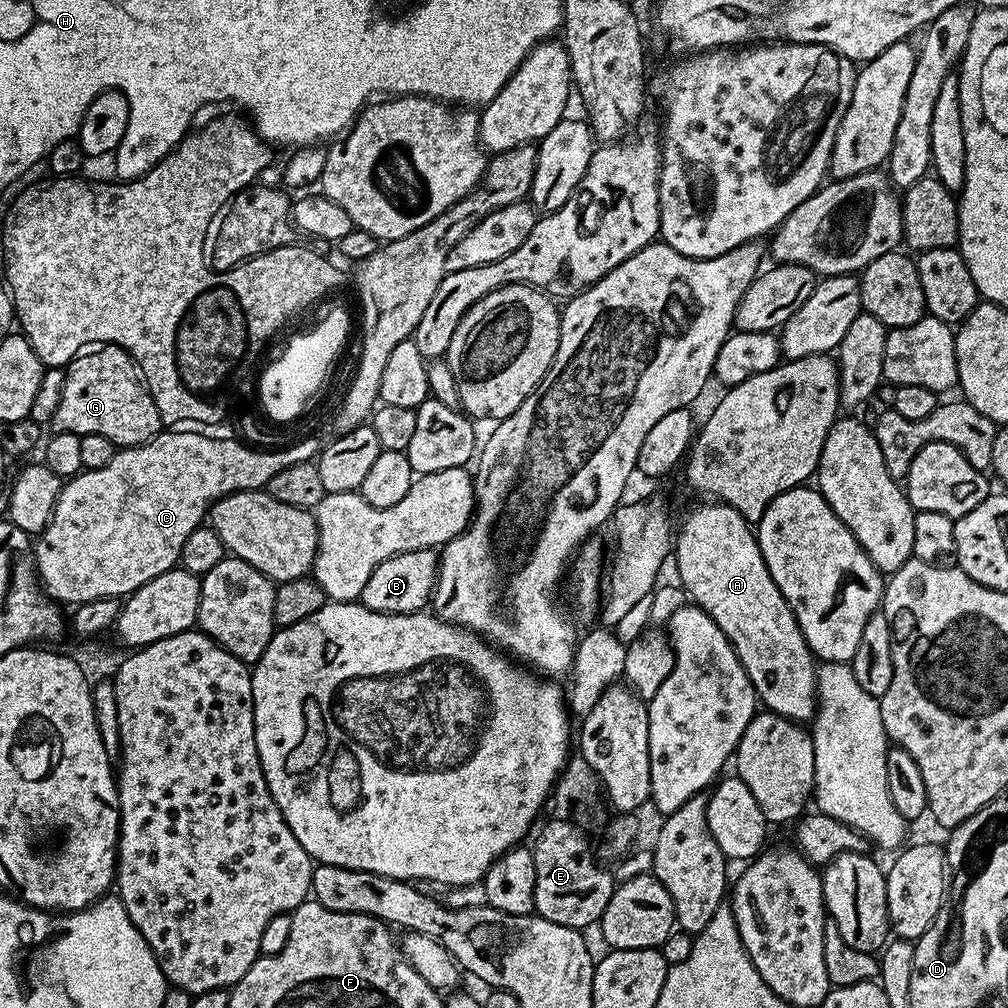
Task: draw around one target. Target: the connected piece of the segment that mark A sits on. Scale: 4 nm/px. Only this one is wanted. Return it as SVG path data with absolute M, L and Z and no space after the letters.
M719 502L704 503L708 504L698 505L697 508L681 522L680 533L677 531L674 536L676 572L680 575L680 580L684 583L685 590L692 595L689 596L691 603L702 610L706 610L706 614L710 614L710 618L718 626L718 630L722 630L722 634L726 634L726 638L731 642L733 650L736 651L736 657L742 662L742 666L754 686L759 703L763 705L767 711L776 712L779 716L785 716L788 720L795 720L797 722L811 721L816 715L816 706L818 703L818 697L816 695L816 669L818 667L818 660L817 657L813 656L812 647L806 642L806 638L800 629L800 624L796 620L796 615L790 610L790 606L786 602L782 590L778 590L774 578L770 578L770 570L762 558L762 550L760 549L760 543L756 541L756 533L753 525L738 510L734 510L728 504L721 504Z

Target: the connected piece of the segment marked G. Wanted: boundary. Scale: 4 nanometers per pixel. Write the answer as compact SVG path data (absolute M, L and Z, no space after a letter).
M108 348L99 355L88 356L79 360L71 372L65 372L62 386L62 402L58 402L58 410L52 415L51 427L57 432L73 432L80 437L86 434L102 434L102 438L110 438L118 446L135 446L153 440L162 431L162 421L158 414L158 406L154 406L143 389L136 384L132 366L120 352Z

